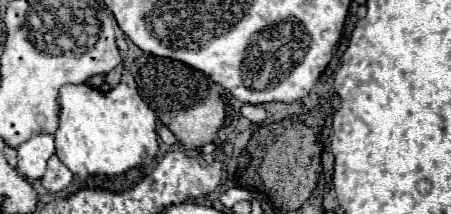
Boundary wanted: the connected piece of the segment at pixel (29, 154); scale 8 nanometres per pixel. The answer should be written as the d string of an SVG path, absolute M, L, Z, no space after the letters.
M37 134L17 148L17 170L29 180L39 180L45 174L47 160L55 154L55 140L51 134Z

